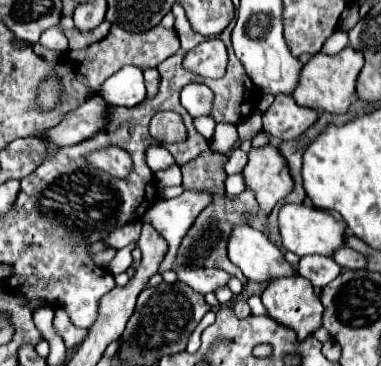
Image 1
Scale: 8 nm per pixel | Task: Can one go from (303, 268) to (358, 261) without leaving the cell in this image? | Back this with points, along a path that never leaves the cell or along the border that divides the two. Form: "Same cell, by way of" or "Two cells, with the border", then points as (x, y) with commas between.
Two cells, with the border (333, 258), (333, 261), (335, 261), (335, 263), (338, 263), (343, 268)

